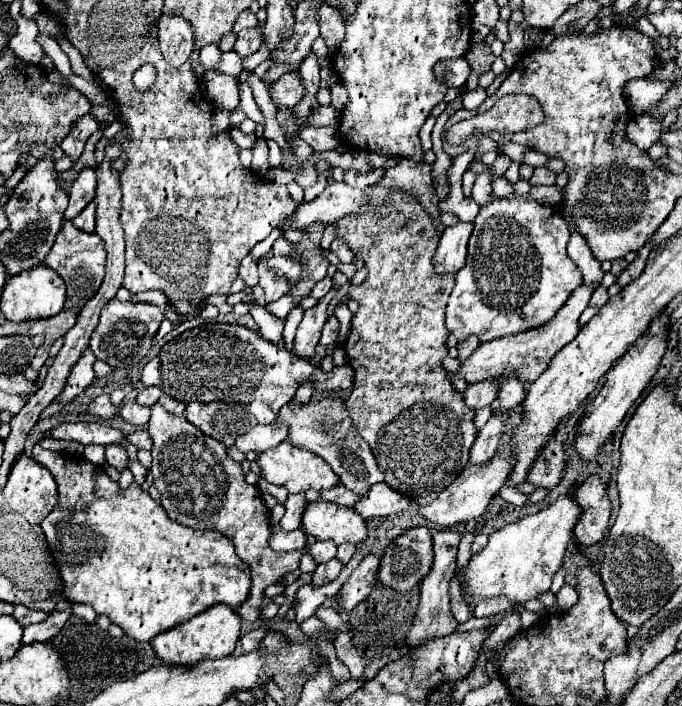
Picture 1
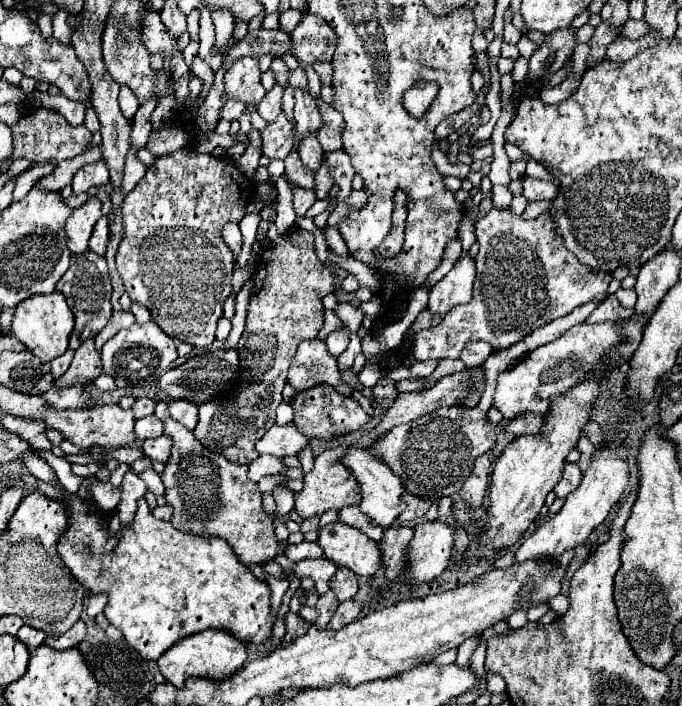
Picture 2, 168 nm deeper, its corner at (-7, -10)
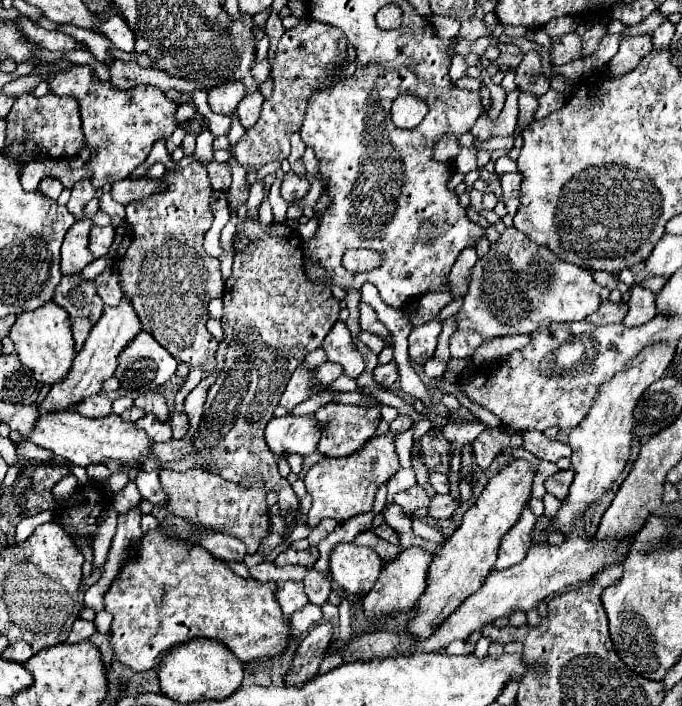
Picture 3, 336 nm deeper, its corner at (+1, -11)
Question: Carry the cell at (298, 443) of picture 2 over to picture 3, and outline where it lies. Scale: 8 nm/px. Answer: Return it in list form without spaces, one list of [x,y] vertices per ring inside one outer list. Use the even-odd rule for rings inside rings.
[[[312,415],[274,417],[270,419],[264,437],[276,457],[282,457],[284,453],[310,455],[316,451],[316,443],[320,439],[320,425]]]

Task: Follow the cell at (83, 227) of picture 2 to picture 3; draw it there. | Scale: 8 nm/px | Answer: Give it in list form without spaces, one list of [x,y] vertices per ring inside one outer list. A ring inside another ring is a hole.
[[[80,219],[68,229],[62,243],[62,273],[68,275],[82,271],[94,259],[94,255],[88,251],[90,227],[90,219]]]

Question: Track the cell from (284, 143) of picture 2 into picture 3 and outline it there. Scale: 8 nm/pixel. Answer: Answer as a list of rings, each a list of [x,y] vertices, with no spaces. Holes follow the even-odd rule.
[[[300,19],[296,27],[286,29],[272,65],[274,93],[270,99],[264,101],[258,123],[246,129],[244,137],[232,149],[240,165],[262,167],[264,163],[284,161],[290,155],[290,135],[302,127],[308,97],[318,89],[330,87],[326,77],[344,59],[346,45],[348,41],[342,31],[314,19]]]

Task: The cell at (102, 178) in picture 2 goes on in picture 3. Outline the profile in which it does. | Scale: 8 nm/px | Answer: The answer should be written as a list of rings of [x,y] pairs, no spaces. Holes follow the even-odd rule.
[[[88,179],[78,181],[78,183],[72,187],[72,197],[70,197],[68,205],[66,205],[68,211],[70,211],[72,215],[76,215],[76,219],[84,219],[82,209],[84,209],[84,205],[86,205],[94,195],[96,195],[96,189],[92,187],[92,183],[90,183]]]

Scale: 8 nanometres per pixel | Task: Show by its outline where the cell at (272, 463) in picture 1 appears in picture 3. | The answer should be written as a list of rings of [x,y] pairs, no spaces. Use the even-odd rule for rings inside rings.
[[[388,431],[386,435],[374,435],[364,449],[346,455],[344,459],[324,457],[306,473],[304,483],[308,495],[312,497],[312,509],[306,515],[308,527],[316,527],[320,519],[332,517],[336,521],[346,521],[358,513],[366,513],[372,509],[376,489],[386,483],[398,471],[398,457],[394,449],[394,433]]]

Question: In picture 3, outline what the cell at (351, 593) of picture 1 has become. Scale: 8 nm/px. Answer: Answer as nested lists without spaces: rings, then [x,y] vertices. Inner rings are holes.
[[[322,621],[310,629],[310,633],[302,639],[296,657],[288,669],[286,685],[302,685],[304,681],[316,677],[318,665],[326,651],[324,647],[328,647],[332,635],[334,635],[334,627],[330,621]]]

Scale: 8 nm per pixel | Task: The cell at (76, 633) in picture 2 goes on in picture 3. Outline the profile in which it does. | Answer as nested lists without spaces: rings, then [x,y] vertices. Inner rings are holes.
[[[76,619],[76,621],[74,621],[74,625],[72,625],[72,631],[70,631],[68,639],[66,639],[66,643],[82,643],[82,641],[86,641],[94,631],[96,631],[94,621]]]

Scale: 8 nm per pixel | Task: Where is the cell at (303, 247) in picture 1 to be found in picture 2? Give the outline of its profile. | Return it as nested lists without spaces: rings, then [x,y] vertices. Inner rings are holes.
[[[290,226],[282,236],[278,236],[274,242],[270,242],[268,250],[260,250],[256,256],[254,272],[252,272],[252,294],[248,300],[248,316],[246,316],[246,328],[238,342],[238,354],[240,354],[240,376],[236,382],[246,382],[246,390],[242,388],[230,388],[230,396],[224,400],[210,400],[200,404],[200,420],[194,428],[196,440],[210,448],[216,454],[222,454],[234,464],[250,464],[258,458],[256,454],[256,442],[270,430],[270,426],[276,420],[276,408],[282,402],[282,390],[286,384],[286,374],[290,368],[290,362],[296,354],[296,348],[302,340],[316,338],[320,332],[320,326],[324,324],[324,306],[322,298],[326,294],[334,292],[334,280],[328,266],[322,266],[314,252],[314,236],[298,226]]]

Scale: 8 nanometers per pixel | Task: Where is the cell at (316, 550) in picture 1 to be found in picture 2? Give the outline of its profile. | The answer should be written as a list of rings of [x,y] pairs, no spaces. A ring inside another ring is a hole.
[[[318,558],[318,560],[302,560],[294,566],[294,570],[282,570],[282,578],[290,580],[292,574],[298,580],[312,578],[316,594],[324,594],[328,590],[328,580],[334,576],[334,572],[336,572],[334,562],[328,562],[326,558]]]

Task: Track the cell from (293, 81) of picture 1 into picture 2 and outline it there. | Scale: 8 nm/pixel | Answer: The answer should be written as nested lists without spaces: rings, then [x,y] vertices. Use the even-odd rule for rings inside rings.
[[[274,84],[272,90],[266,92],[266,96],[260,100],[258,106],[254,106],[256,112],[266,120],[266,122],[272,122],[276,120],[276,116],[280,114],[282,110],[282,86],[280,84]]]

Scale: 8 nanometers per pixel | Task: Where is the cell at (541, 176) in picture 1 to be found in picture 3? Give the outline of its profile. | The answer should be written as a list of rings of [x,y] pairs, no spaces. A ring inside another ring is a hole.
[[[506,173],[502,175],[500,183],[502,183],[502,199],[506,203],[506,209],[514,217],[520,207],[520,173]]]

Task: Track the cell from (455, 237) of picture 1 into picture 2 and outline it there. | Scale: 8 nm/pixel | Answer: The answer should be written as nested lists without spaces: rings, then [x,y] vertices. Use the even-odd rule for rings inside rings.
[[[466,254],[448,274],[430,290],[428,310],[440,318],[444,318],[454,306],[466,304],[472,300],[472,284],[474,284],[474,262],[470,254]]]

